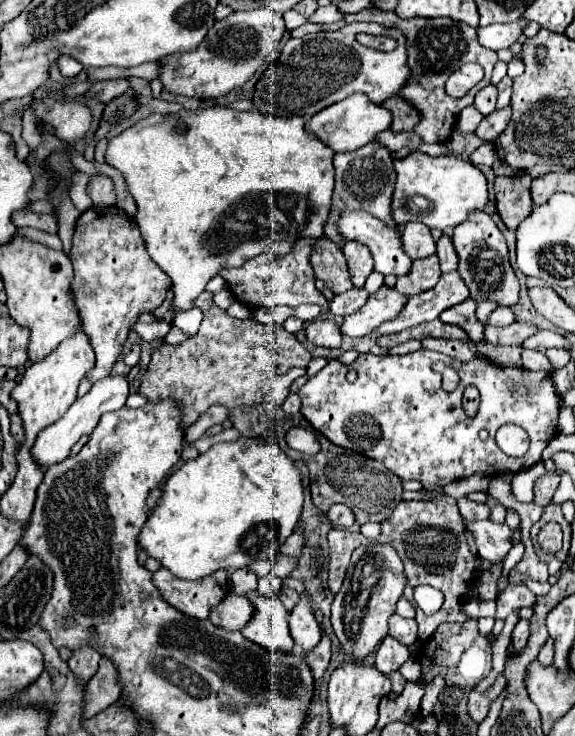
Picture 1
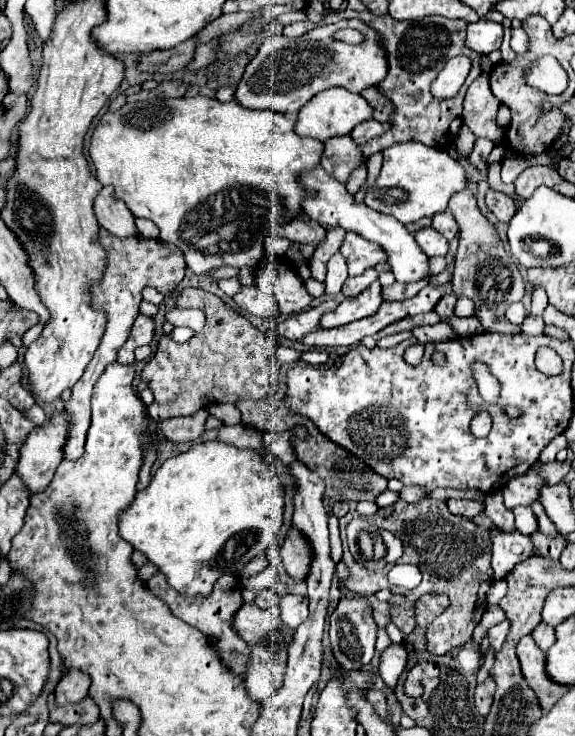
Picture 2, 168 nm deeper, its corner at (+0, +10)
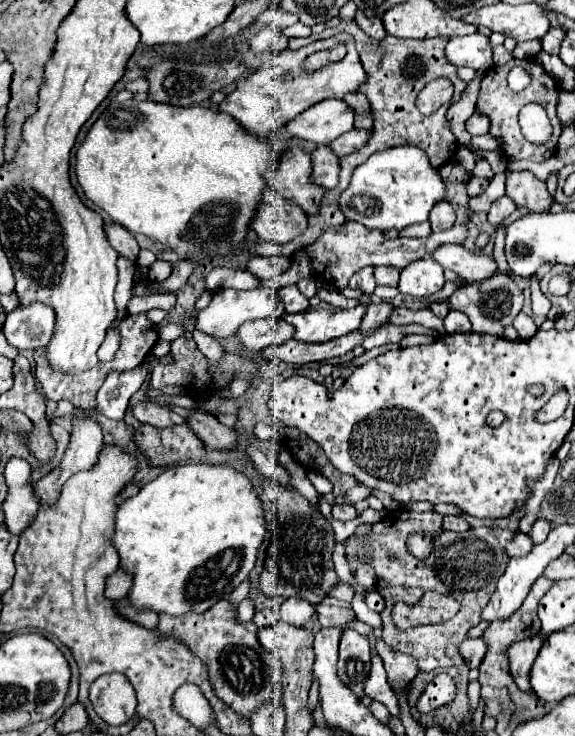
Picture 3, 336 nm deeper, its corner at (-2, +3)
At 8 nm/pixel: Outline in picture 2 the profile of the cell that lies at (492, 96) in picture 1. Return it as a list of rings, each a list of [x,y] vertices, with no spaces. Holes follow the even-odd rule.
[[[482,73],[470,87],[464,99],[464,123],[476,137],[490,141],[502,139],[504,131],[496,125],[498,99],[490,93],[488,73]]]

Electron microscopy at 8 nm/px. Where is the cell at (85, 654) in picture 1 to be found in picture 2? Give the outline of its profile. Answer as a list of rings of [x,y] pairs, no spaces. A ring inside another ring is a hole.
[[[66,671],[62,681],[56,687],[56,703],[58,707],[66,703],[76,703],[82,701],[88,695],[90,687],[90,677],[86,673],[76,673],[76,671]]]

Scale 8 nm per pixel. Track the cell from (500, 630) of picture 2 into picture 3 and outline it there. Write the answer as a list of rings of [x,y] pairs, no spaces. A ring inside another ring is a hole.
[[[468,638],[460,644],[460,654],[468,660],[470,668],[476,668],[484,658],[486,648],[488,648],[488,644],[484,638]]]

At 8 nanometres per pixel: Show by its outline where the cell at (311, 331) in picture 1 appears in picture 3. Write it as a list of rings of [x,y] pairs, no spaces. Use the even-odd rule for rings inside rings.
[[[265,318],[242,324],[238,338],[246,350],[262,350],[266,346],[278,346],[294,338],[294,326],[283,319]]]

